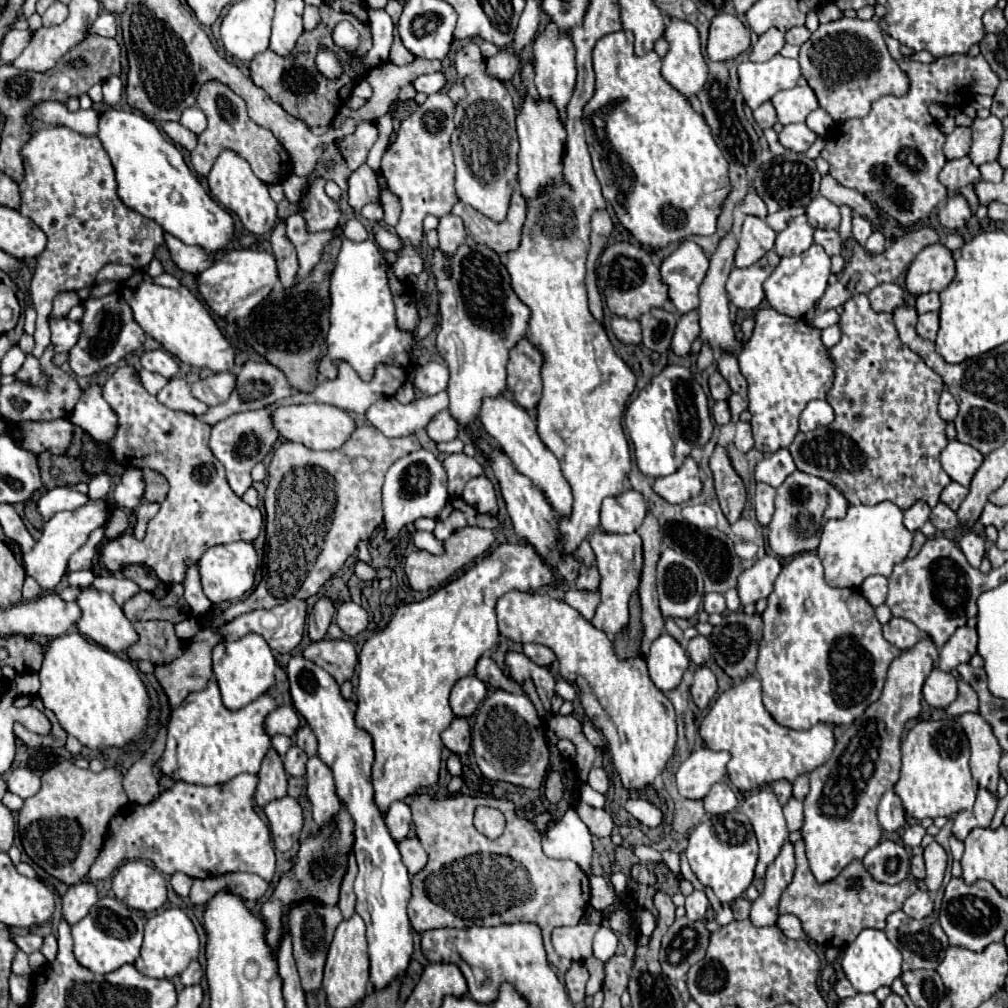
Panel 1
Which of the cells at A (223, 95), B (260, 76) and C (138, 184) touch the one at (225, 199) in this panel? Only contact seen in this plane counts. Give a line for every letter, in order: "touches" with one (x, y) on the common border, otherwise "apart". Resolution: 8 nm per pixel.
A: touches (242, 158)
B: apart
C: touches (217, 200)

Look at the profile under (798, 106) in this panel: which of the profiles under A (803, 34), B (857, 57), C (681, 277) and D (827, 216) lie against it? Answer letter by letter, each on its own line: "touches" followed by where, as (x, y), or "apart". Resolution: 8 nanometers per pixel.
A: apart
B: touches (815, 95)
C: apart
D: apart

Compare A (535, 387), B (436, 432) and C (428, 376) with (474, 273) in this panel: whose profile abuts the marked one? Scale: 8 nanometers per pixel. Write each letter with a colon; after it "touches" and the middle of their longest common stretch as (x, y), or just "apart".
A: touches (508, 362)
B: touches (453, 418)
C: touches (448, 373)

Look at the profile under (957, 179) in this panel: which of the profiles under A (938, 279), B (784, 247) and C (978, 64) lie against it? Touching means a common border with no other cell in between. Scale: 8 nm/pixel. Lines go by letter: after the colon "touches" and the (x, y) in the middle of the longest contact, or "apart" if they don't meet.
A: apart
B: apart
C: touches (940, 181)

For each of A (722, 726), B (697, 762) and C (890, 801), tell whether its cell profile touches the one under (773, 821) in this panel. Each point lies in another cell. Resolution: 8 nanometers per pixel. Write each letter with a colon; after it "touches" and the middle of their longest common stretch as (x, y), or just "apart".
A: touches (756, 789)
B: apart
C: apart

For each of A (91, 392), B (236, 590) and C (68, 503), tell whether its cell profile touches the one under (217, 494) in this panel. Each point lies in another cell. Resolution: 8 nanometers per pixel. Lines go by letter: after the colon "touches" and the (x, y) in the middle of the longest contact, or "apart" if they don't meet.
A: touches (114, 412)
B: touches (223, 543)
C: apart

